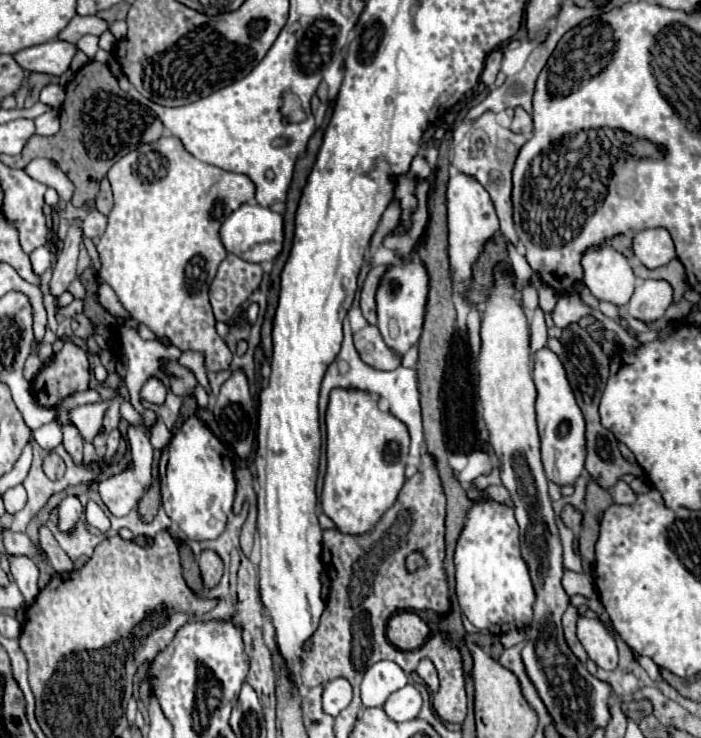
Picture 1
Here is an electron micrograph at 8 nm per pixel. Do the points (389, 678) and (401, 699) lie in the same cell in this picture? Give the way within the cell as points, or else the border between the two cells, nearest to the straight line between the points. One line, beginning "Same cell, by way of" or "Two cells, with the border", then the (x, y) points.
Two cells, with the border (382, 707), (384, 702), (396, 690), (404, 688), (410, 682)

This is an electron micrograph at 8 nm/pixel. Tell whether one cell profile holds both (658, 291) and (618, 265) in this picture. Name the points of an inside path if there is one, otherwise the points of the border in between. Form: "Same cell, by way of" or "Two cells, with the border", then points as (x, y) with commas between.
Two cells, with the border (623, 311), (625, 307), (628, 305), (628, 302), (631, 302), (632, 296), (635, 294), (636, 291), (637, 283), (639, 283), (640, 280)

